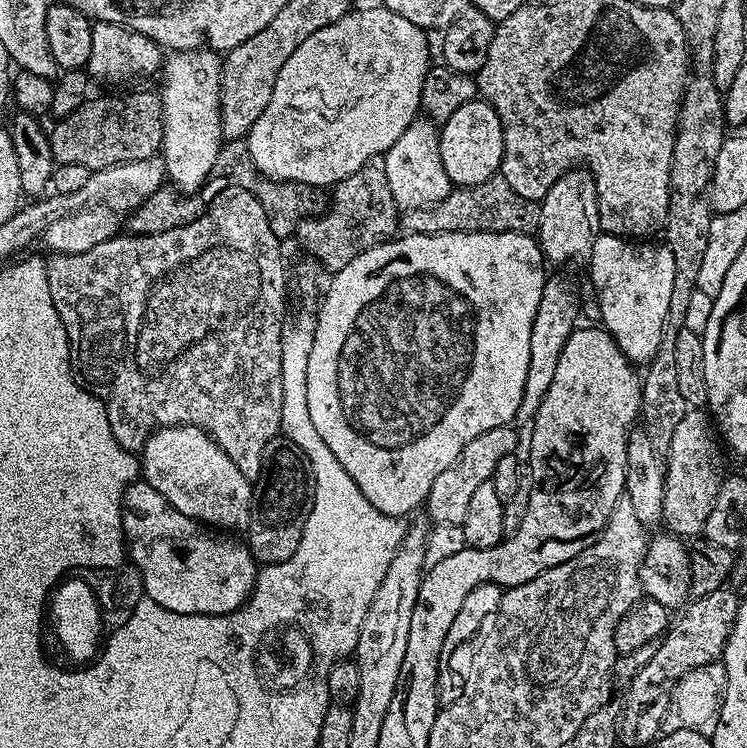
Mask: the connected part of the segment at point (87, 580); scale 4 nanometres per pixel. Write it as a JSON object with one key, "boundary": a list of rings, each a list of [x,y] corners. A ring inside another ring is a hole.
{"boundary":[[[76,566],[67,572],[62,578],[58,578],[58,582],[54,582],[52,591],[49,593],[49,599],[51,601],[56,600],[56,608],[48,606],[45,607],[44,610],[44,620],[46,621],[47,627],[48,624],[52,627],[49,632],[48,629],[46,632],[46,659],[50,666],[67,671],[77,665],[75,664],[76,660],[84,659],[88,652],[92,652],[91,654],[99,653],[104,645],[107,644],[103,618],[100,616],[88,616],[87,608],[88,599],[91,598],[92,592],[96,596],[103,592],[104,576],[105,573],[103,571],[94,570],[90,566]]]}

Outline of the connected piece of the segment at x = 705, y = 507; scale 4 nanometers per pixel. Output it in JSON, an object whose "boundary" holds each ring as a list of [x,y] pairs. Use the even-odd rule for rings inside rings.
{"boundary":[[[689,408],[686,414],[682,414],[682,422],[678,422],[678,430],[675,431],[675,437],[672,439],[672,447],[670,455],[672,455],[672,465],[667,465],[664,474],[664,520],[668,524],[667,531],[672,534],[685,534],[684,532],[696,532],[696,534],[703,533],[706,526],[706,518],[710,518],[710,510],[714,510],[714,502],[718,498],[718,490],[722,486],[726,469],[724,469],[724,456],[720,453],[722,449],[721,441],[718,439],[717,433],[714,431],[714,421],[704,408]]]}

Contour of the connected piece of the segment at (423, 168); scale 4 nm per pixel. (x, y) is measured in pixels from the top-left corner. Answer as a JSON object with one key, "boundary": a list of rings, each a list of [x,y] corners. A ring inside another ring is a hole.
{"boundary":[[[417,118],[402,130],[402,135],[390,150],[384,153],[384,169],[386,182],[390,186],[390,194],[394,194],[397,209],[421,208],[434,202],[442,202],[450,195],[454,187],[446,174],[446,166],[442,166],[440,153],[440,130],[427,118]]]}

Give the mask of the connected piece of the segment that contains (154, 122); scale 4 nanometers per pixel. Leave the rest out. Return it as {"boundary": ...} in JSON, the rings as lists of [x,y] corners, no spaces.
{"boundary":[[[159,91],[136,92],[133,96],[100,96],[84,101],[78,110],[69,116],[61,116],[50,128],[48,141],[52,147],[52,158],[56,164],[70,166],[86,166],[89,170],[109,168],[115,164],[134,162],[142,158],[150,158],[161,151],[164,143],[164,111]]]}

